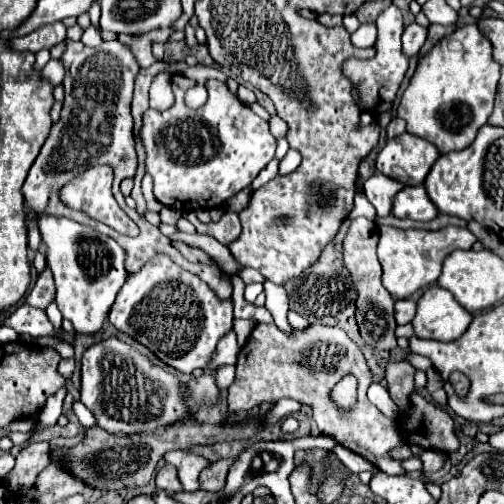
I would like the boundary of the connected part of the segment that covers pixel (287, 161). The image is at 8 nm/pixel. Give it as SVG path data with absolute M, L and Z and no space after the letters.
M289 149L287 155L283 157L283 161L279 163L279 175L291 173L299 163L301 163L301 155L299 155L295 149Z

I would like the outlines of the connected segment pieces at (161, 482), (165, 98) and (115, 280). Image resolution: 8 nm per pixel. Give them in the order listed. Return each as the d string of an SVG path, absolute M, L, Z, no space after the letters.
M165 463L165 465L159 469L155 481L157 481L157 487L169 491L169 495L175 495L175 493L183 491L181 481L179 481L179 477L177 477L177 469L175 469L173 465L169 465L169 463Z
M167 71L157 73L151 83L151 107L153 109L169 109L173 105L173 91L171 91L171 75Z
M45 215L39 221L39 231L45 245L45 261L55 279L55 303L61 315L73 323L77 333L97 333L107 319L117 291L127 279L125 251L111 237L101 237L95 229L73 223L71 219Z

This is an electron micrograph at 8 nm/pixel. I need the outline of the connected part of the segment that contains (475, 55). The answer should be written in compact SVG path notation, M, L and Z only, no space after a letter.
M465 25L457 29L455 33L451 33L449 37L441 39L441 43L437 43L419 61L421 63L417 63L417 69L409 81L409 87L403 91L401 103L397 107L397 117L405 119L407 133L431 141L439 149L439 153L449 153L449 151L459 151L459 149L469 147L479 127L487 123L493 111L495 89L499 81L501 65L491 55L489 39L477 29L477 25Z

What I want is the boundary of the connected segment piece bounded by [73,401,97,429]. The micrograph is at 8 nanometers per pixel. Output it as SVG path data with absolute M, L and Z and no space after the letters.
M75 401L73 403L73 411L75 411L75 415L77 415L77 419L79 419L79 423L83 425L83 427L93 427L93 425L97 425L97 421L95 421L95 417L93 417L93 413L81 403L81 401Z

